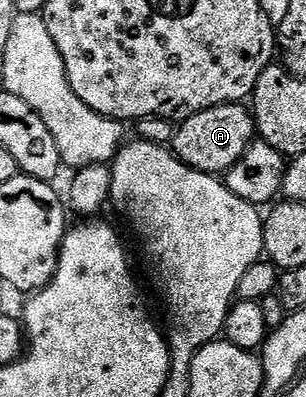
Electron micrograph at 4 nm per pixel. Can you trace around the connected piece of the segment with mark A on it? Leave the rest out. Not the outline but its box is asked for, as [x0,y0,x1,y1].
[172,105,255,176]

